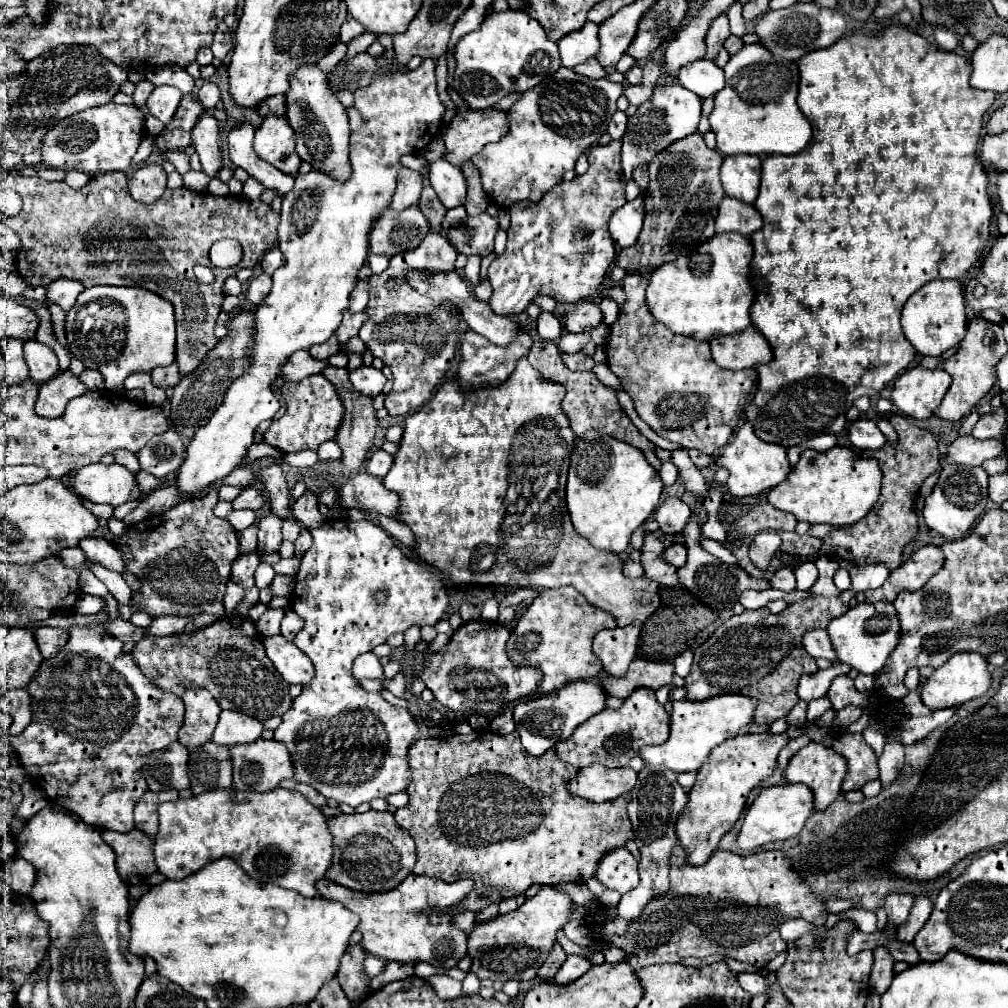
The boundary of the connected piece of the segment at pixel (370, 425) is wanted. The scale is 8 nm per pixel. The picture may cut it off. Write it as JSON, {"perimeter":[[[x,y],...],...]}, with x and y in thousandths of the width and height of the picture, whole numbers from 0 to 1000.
{"perimeter":[[[324,363],[320,369],[320,373],[324,373],[324,377],[328,377],[332,381],[332,387],[336,389],[336,395],[340,397],[340,421],[336,423],[336,433],[332,433],[332,438],[336,440],[336,444],[340,446],[340,452],[338,452],[338,458],[342,460],[342,464],[346,468],[352,468],[358,464],[360,456],[364,454],[364,448],[366,444],[370,442],[370,435],[372,435],[372,423],[374,423],[374,417],[372,417],[372,407],[368,403],[368,397],[364,397],[362,393],[354,391],[348,381],[346,381],[346,371],[342,365],[332,365],[332,363]]]}

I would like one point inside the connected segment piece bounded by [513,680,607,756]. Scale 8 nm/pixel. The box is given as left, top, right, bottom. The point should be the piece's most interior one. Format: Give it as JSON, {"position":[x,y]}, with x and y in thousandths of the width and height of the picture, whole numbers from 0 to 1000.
{"position":[537,716]}

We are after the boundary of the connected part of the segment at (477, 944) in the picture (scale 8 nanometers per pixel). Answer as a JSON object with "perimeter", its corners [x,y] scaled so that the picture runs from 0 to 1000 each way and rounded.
{"perimeter":[[[537,879],[537,883],[525,891],[519,899],[513,903],[499,907],[483,917],[475,917],[467,927],[465,927],[465,946],[469,948],[467,964],[475,968],[475,972],[487,972],[487,974],[503,974],[503,972],[529,972],[533,968],[535,958],[543,952],[545,944],[549,942],[553,935],[553,925],[559,923],[559,919],[564,915],[568,907],[568,893],[563,885],[553,883],[551,879]]]}

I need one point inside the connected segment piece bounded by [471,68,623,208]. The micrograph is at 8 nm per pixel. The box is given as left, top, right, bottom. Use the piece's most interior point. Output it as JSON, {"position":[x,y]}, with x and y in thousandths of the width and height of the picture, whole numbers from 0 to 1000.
{"position":[549,123]}

